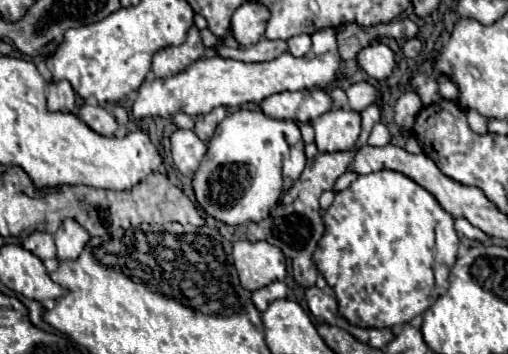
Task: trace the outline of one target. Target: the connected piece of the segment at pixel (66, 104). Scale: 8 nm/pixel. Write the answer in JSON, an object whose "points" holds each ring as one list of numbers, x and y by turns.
{"points":[[68,81,48,83,48,109,50,111,70,113,74,109,74,103,76,103,76,95]]}

